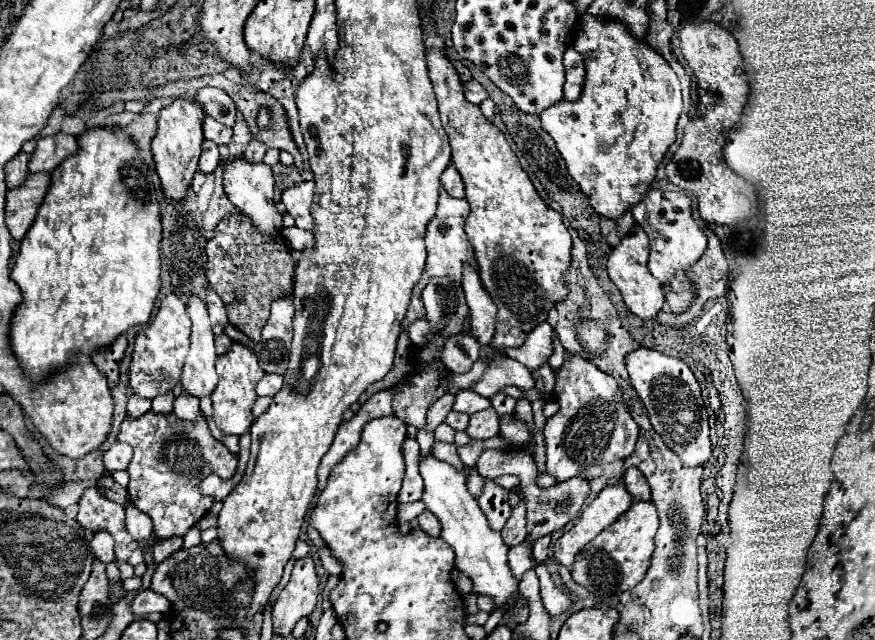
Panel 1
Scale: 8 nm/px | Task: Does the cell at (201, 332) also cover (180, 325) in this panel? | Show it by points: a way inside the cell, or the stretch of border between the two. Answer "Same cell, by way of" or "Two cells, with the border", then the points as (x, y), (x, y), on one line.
Two cells, with the border (181, 382), (183, 367), (191, 346), (191, 320), (187, 311), (187, 305)

